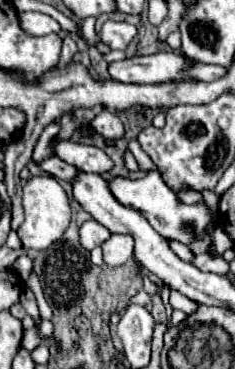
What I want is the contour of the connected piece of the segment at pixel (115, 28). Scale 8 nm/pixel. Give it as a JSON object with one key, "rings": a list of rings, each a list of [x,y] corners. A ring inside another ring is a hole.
{"rings":[[[105,21],[101,29],[101,41],[111,49],[127,49],[131,39],[135,37],[137,27],[123,21]]]}

